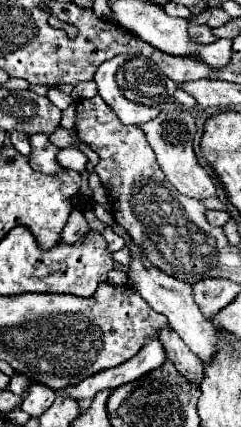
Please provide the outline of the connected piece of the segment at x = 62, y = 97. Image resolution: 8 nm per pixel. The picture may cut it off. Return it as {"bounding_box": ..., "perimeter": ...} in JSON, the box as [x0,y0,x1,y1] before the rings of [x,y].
{"bounding_box":[46,88,72,110],"perimeter":[[[50,88],[46,96],[60,110],[66,109],[66,106],[69,106],[72,101],[70,96],[61,92],[57,88]]]}

